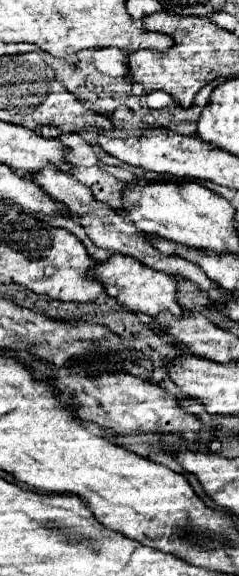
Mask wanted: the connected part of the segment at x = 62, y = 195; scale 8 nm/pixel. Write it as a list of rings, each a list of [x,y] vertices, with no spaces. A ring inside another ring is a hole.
[[[47,166],[35,174],[29,176],[45,194],[49,194],[55,202],[59,204],[65,204],[67,208],[67,214],[69,216],[75,216],[75,218],[81,218],[81,226],[85,228],[87,236],[91,238],[91,242],[99,248],[105,248],[105,250],[111,250],[113,254],[125,254],[125,256],[133,256],[137,258],[141,264],[157,270],[157,272],[165,272],[165,274],[181,274],[183,278],[195,282],[201,290],[205,290],[209,294],[209,298],[213,302],[217,302],[217,298],[223,298],[223,290],[219,286],[215,286],[213,282],[209,282],[209,278],[205,276],[205,272],[185,260],[185,258],[179,258],[179,256],[163,256],[159,254],[159,250],[155,246],[151,246],[151,242],[147,242],[145,234],[137,232],[133,222],[129,222],[129,216],[125,212],[117,212],[117,210],[111,210],[107,204],[101,204],[97,200],[93,200],[91,192],[87,186],[83,186],[81,182],[75,180],[75,176],[67,174],[67,172],[61,172],[57,166]]]

